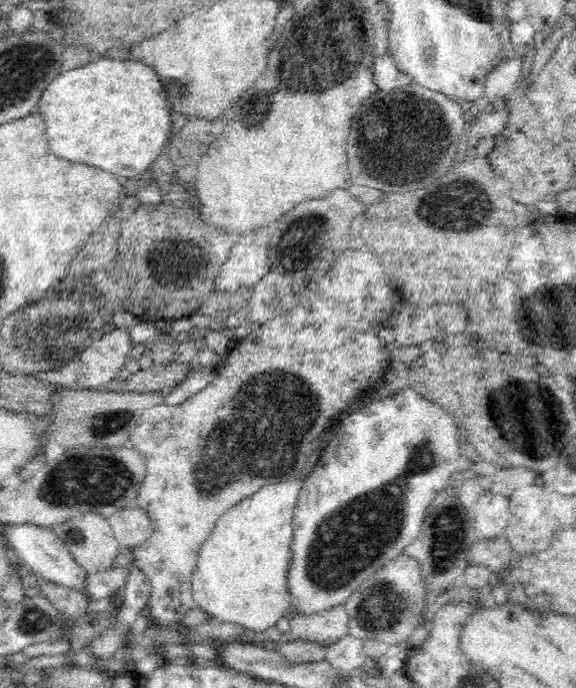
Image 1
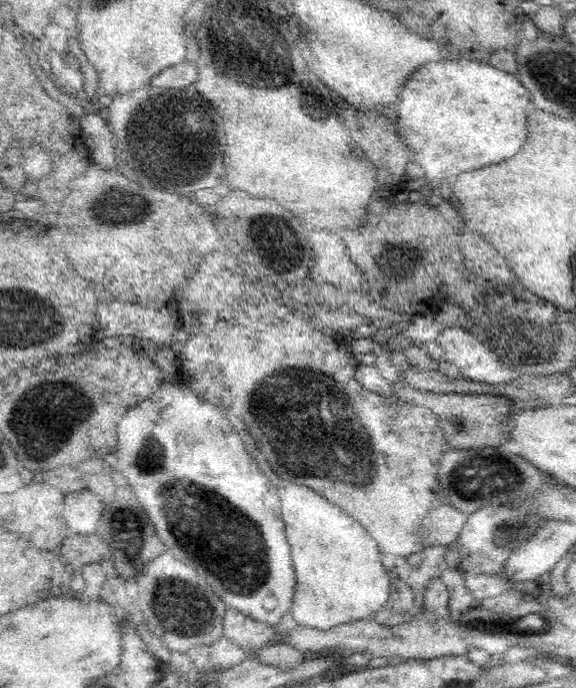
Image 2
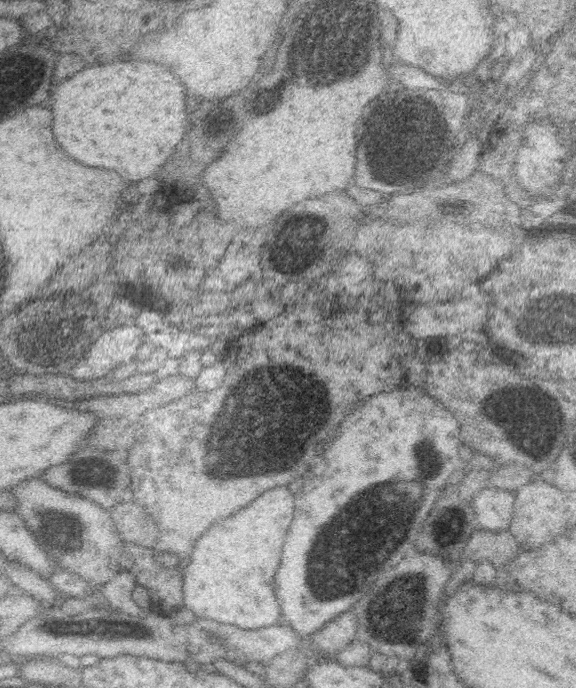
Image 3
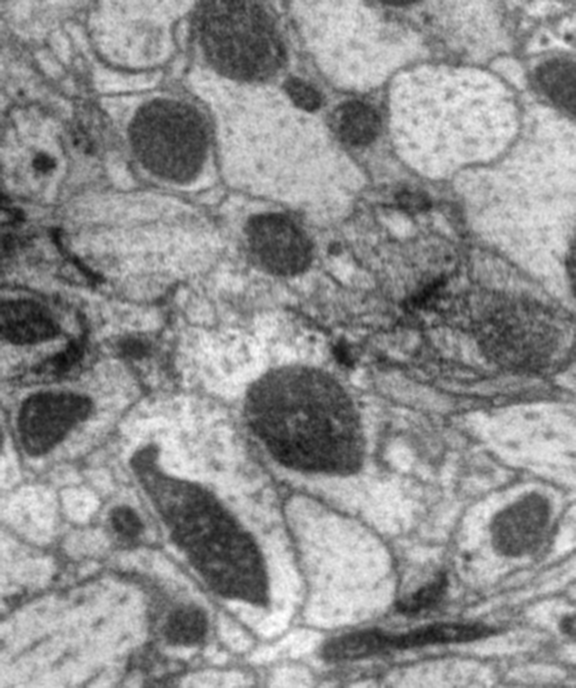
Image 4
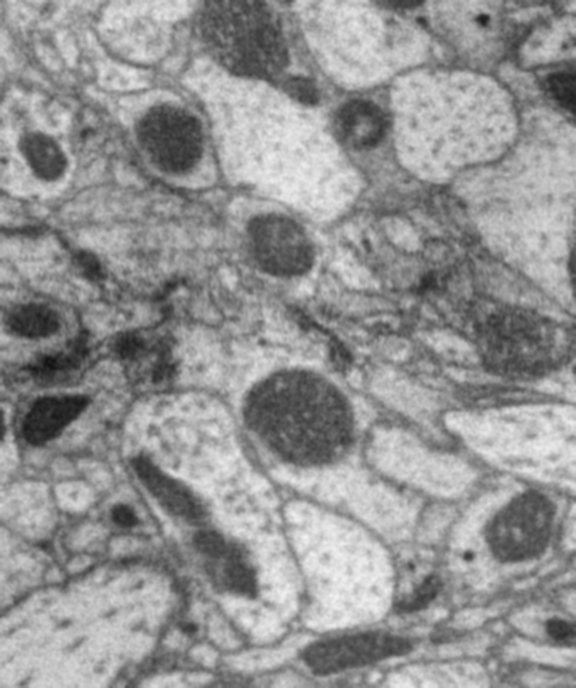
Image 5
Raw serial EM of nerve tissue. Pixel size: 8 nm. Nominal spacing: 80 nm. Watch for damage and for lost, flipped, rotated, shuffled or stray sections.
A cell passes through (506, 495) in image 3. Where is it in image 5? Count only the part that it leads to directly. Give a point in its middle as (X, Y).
(77, 497)

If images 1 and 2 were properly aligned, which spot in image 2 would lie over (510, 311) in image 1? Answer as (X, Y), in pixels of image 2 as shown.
(65, 311)

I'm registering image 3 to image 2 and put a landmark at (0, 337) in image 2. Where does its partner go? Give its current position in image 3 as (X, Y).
(575, 337)

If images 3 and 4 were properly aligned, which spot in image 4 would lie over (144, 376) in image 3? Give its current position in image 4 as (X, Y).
(431, 376)

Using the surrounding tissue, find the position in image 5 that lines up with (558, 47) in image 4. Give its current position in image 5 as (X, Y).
(563, 51)

